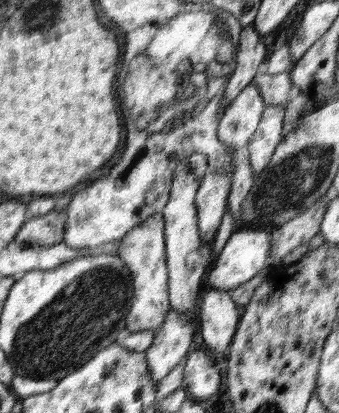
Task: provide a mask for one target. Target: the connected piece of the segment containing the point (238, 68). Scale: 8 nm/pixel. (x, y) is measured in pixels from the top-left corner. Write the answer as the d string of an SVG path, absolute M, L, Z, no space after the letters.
M254 24L244 27L240 33L237 47L237 63L229 81L226 81L227 88L221 98L221 106L228 106L238 95L252 82L256 75L258 66L264 62L268 46L264 45L262 38L254 28Z

